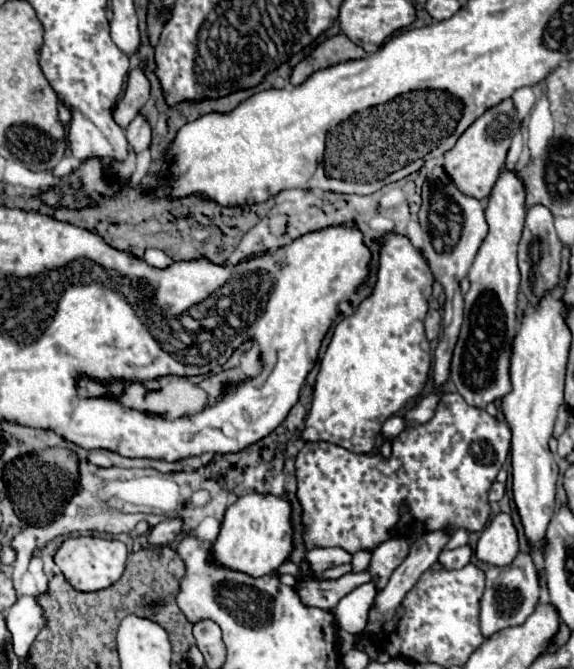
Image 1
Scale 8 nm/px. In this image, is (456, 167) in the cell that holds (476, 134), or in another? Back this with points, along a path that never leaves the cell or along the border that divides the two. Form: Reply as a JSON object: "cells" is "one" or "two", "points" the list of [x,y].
{"cells":"one","points":[[460,169]]}

